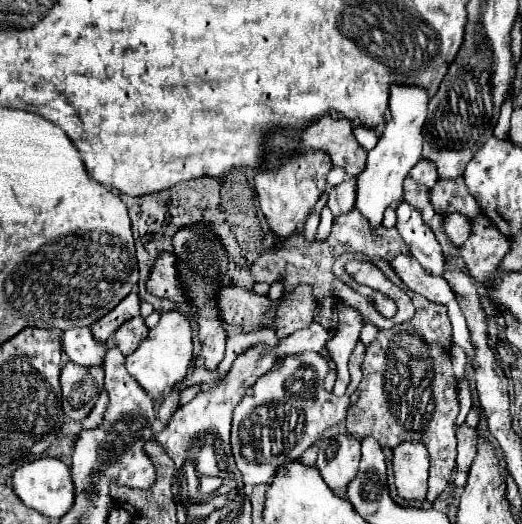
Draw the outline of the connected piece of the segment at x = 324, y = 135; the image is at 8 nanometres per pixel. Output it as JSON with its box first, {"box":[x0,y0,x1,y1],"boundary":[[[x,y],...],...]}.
{"box":[299,116,367,176],"boundary":[[[323,116],[321,120],[313,122],[311,126],[307,126],[301,136],[299,136],[299,152],[305,152],[305,150],[323,150],[331,156],[331,162],[333,166],[341,166],[349,176],[359,176],[365,168],[365,156],[367,152],[357,144],[355,136],[353,136],[353,128],[351,128],[351,120],[347,118],[333,118],[333,116]]]}

